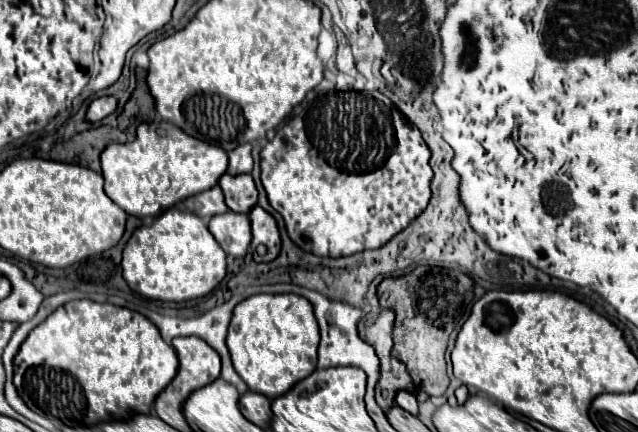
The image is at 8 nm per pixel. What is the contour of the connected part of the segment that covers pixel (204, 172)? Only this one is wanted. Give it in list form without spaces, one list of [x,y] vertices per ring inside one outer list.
[[[164,120],[140,124],[132,144],[110,144],[100,160],[108,198],[138,218],[160,216],[180,200],[214,188],[228,166],[228,156],[220,146],[204,144]]]

